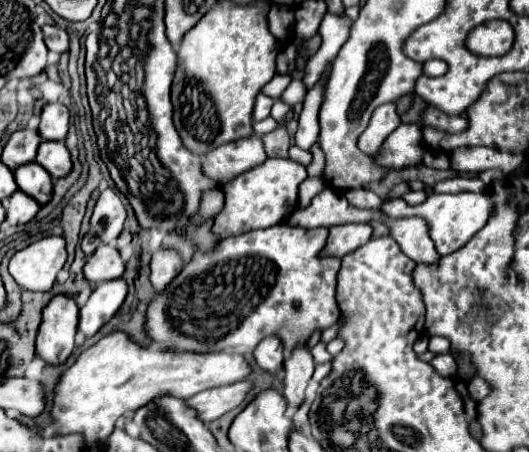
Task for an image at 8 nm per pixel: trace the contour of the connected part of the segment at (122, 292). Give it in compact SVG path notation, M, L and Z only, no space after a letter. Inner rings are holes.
M123 278L99 284L79 310L79 330L89 338L103 324L107 324L127 296L127 282Z

